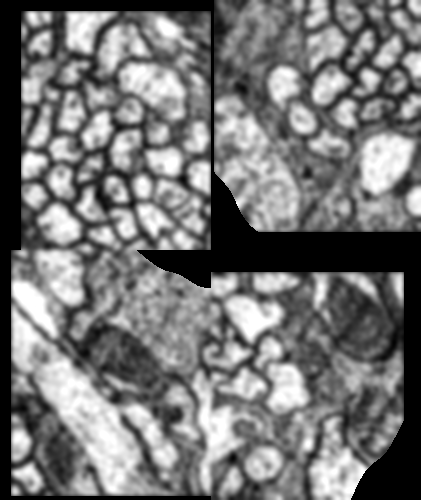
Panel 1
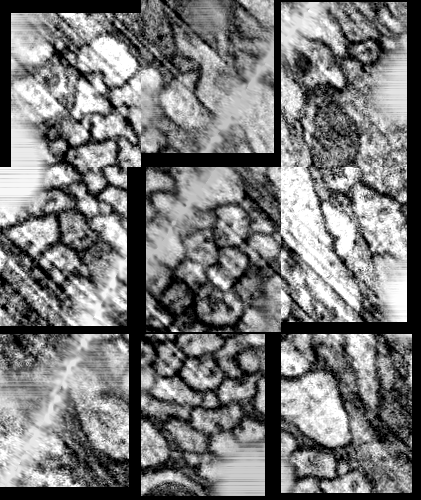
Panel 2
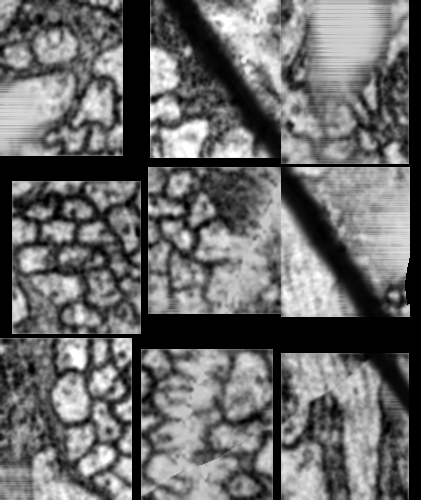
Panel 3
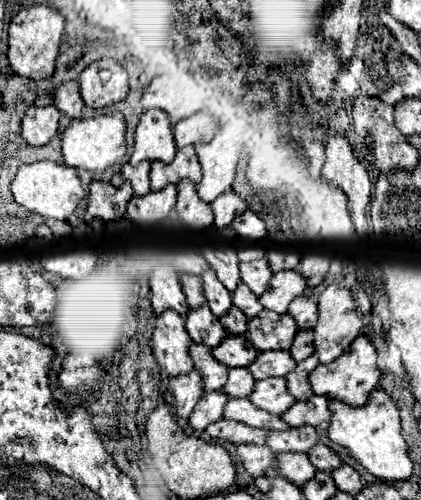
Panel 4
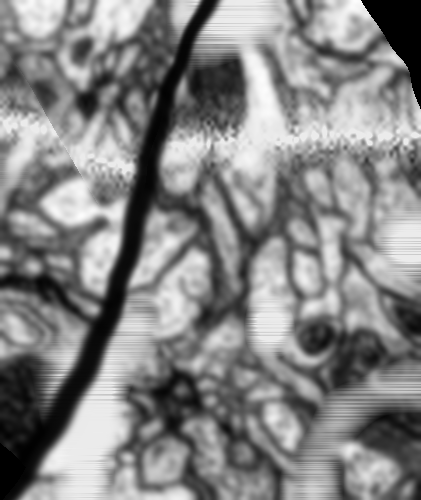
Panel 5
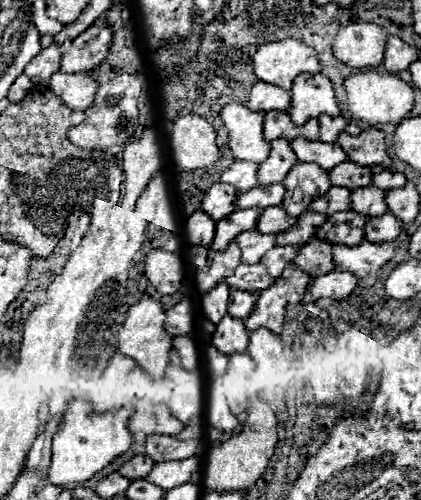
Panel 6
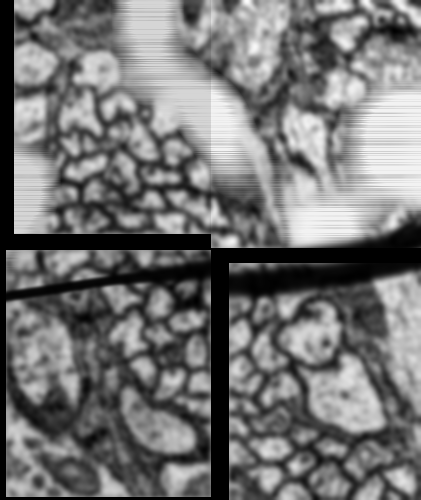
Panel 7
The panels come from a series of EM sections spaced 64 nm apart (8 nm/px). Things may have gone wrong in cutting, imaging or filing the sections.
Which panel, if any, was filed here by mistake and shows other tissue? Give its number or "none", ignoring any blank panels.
5

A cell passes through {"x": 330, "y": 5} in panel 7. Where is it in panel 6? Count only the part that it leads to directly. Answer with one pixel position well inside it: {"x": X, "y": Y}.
{"x": 88, "y": 50}

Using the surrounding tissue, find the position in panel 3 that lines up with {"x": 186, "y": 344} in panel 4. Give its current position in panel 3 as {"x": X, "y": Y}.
{"x": 80, "y": 400}

